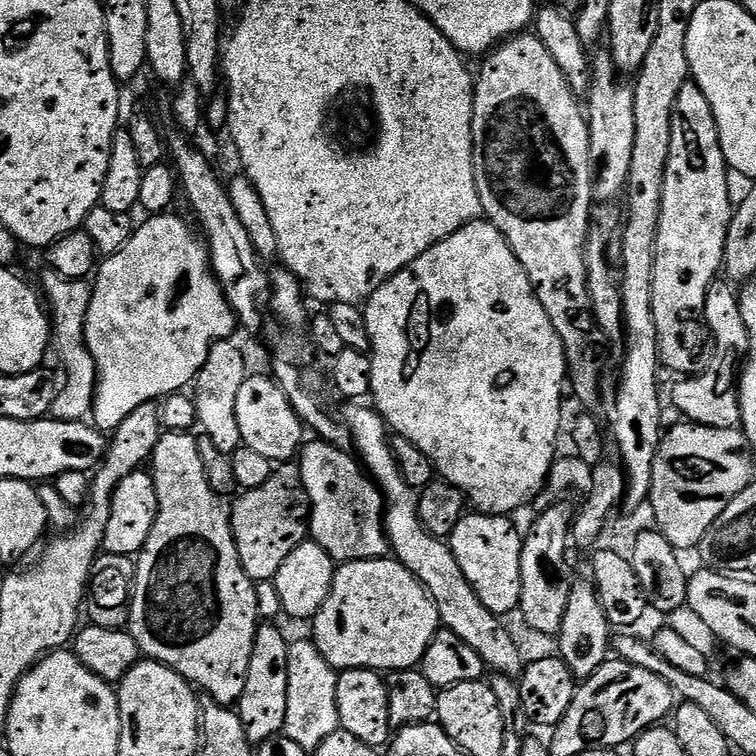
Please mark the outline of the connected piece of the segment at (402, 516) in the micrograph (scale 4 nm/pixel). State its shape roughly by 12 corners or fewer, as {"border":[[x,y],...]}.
{"border":[[375,407],[342,415],[384,503],[400,561],[495,673],[526,665],[462,566],[418,514],[417,489],[392,453]]}

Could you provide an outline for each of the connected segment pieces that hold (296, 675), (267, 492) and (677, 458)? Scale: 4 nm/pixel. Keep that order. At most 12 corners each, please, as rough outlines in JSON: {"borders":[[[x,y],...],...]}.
{"borders":[[[288,645],[288,736],[309,754],[341,731],[337,669]],[[299,463],[230,508],[242,566],[275,581],[310,536]],[[739,427],[663,433],[650,509],[695,549],[753,483]]]}

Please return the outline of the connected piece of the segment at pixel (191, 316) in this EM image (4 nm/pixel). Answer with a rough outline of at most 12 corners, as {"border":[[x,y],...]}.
{"border":[[156,214],[94,273],[91,419],[195,381],[238,321],[205,241]]}

